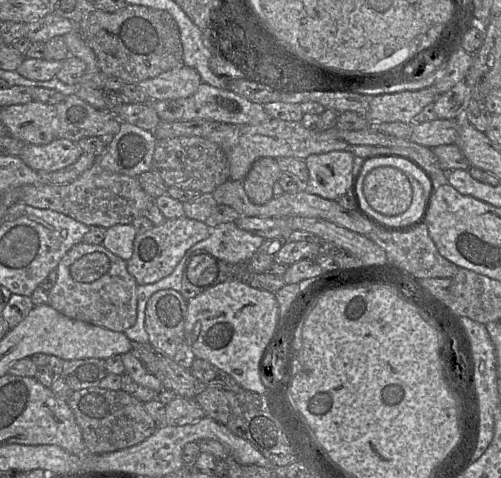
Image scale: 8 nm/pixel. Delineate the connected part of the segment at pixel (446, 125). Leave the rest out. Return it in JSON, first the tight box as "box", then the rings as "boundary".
{"box":[409,118,457,148],"boundary":[[[436,118],[429,122],[412,124],[409,139],[417,144],[434,148],[456,143],[457,136],[457,120]]]}

